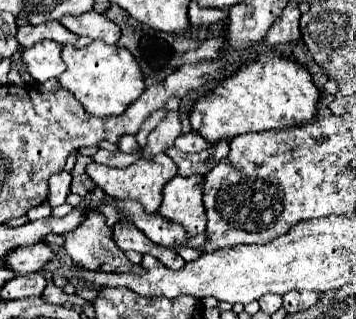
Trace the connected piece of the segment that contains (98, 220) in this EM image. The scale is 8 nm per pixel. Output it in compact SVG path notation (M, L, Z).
M89 211L87 219L73 231L63 235L67 255L89 271L105 271L105 273L141 273L141 265L129 263L125 253L113 243L111 227L107 227L105 217L97 215L97 211Z

